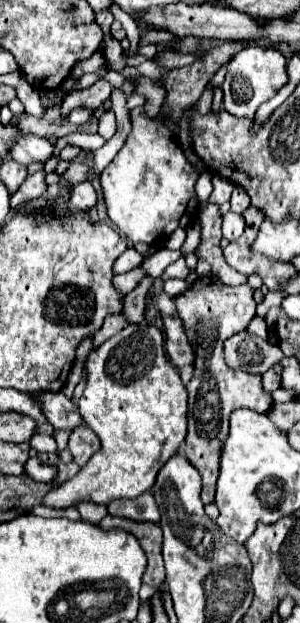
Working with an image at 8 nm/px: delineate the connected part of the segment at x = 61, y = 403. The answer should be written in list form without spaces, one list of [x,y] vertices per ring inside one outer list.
[[[37,392],[33,398],[41,404],[43,416],[53,428],[75,430],[83,424],[79,408],[63,392]]]

